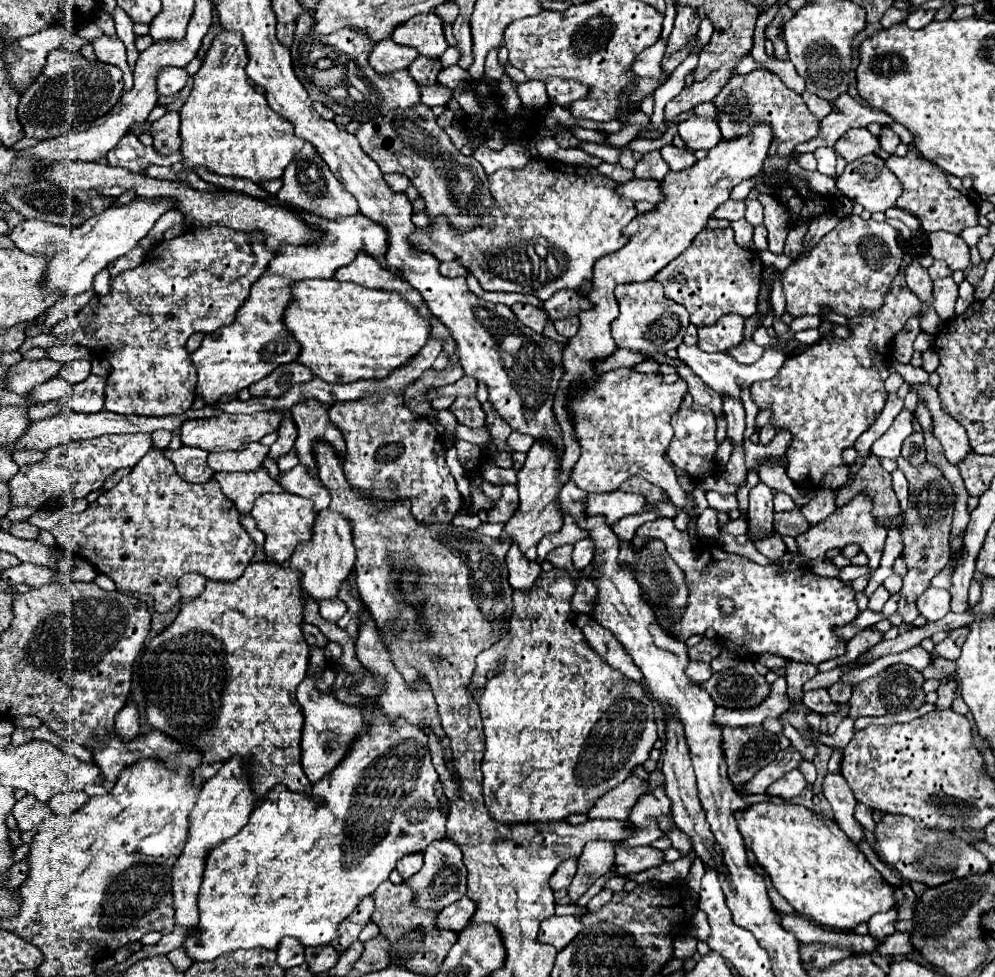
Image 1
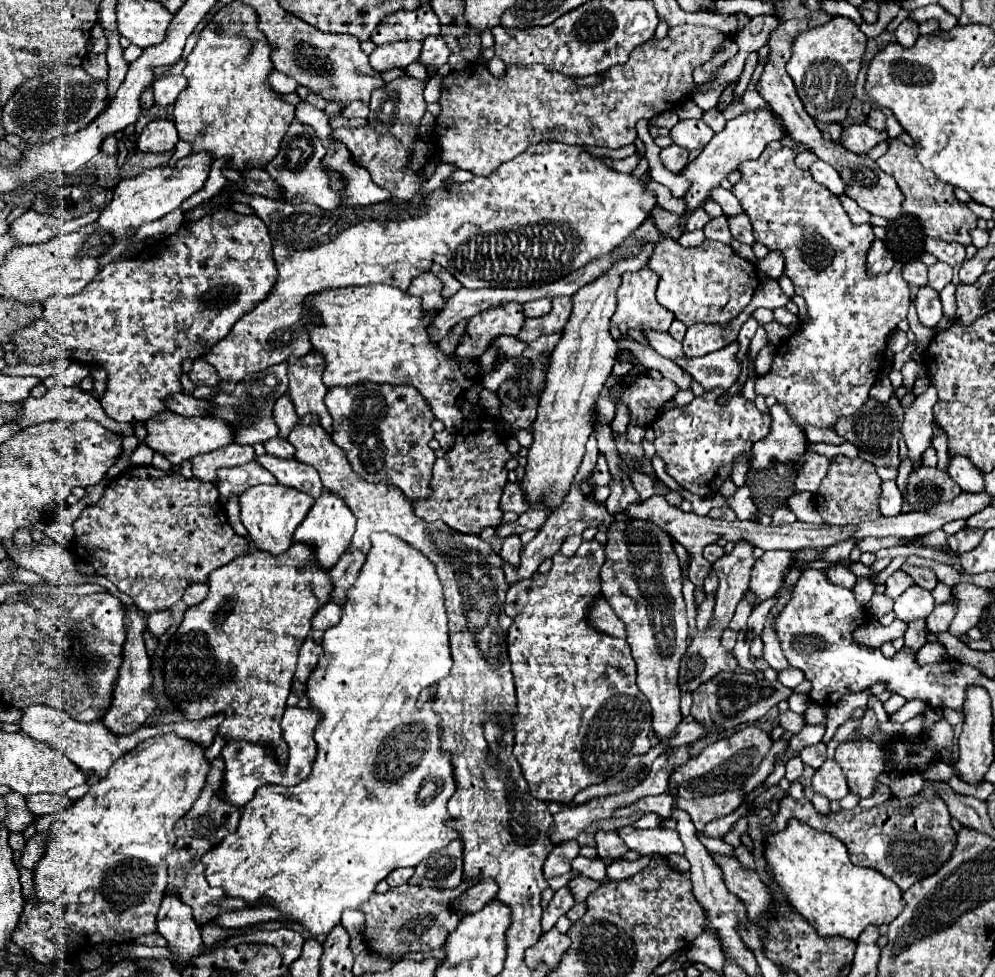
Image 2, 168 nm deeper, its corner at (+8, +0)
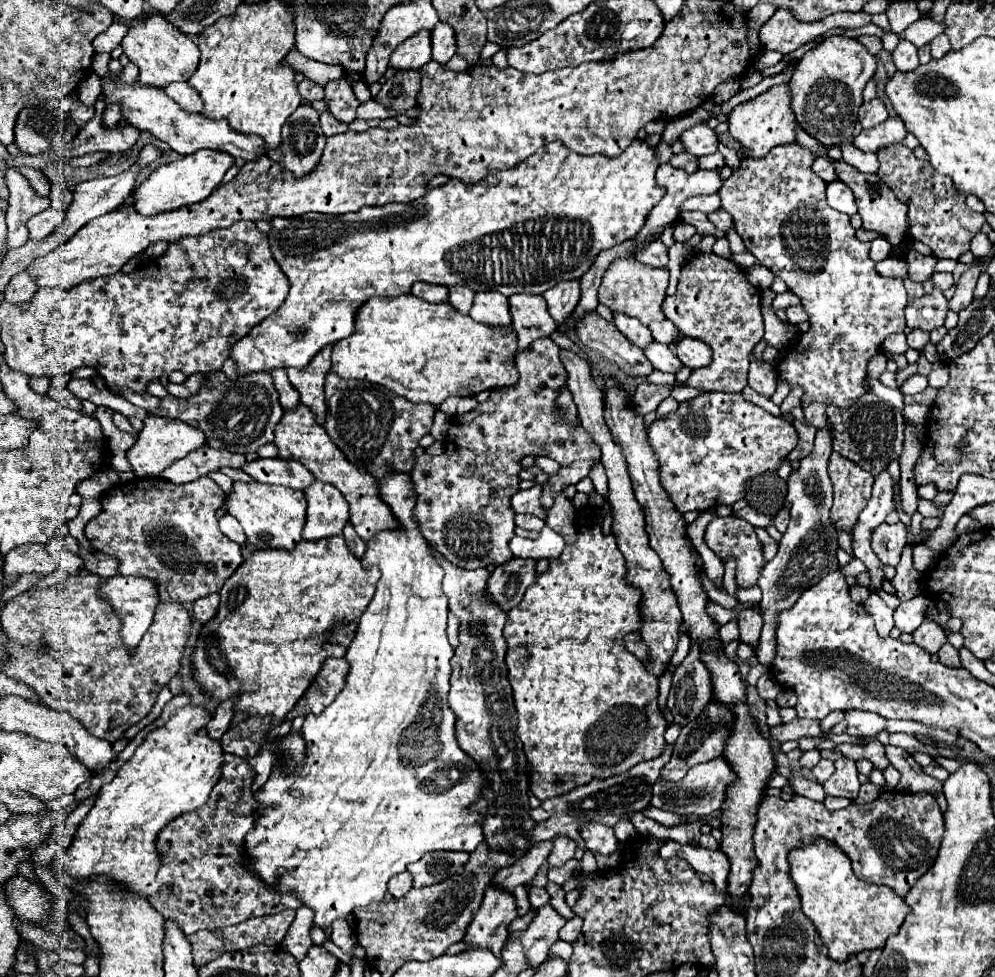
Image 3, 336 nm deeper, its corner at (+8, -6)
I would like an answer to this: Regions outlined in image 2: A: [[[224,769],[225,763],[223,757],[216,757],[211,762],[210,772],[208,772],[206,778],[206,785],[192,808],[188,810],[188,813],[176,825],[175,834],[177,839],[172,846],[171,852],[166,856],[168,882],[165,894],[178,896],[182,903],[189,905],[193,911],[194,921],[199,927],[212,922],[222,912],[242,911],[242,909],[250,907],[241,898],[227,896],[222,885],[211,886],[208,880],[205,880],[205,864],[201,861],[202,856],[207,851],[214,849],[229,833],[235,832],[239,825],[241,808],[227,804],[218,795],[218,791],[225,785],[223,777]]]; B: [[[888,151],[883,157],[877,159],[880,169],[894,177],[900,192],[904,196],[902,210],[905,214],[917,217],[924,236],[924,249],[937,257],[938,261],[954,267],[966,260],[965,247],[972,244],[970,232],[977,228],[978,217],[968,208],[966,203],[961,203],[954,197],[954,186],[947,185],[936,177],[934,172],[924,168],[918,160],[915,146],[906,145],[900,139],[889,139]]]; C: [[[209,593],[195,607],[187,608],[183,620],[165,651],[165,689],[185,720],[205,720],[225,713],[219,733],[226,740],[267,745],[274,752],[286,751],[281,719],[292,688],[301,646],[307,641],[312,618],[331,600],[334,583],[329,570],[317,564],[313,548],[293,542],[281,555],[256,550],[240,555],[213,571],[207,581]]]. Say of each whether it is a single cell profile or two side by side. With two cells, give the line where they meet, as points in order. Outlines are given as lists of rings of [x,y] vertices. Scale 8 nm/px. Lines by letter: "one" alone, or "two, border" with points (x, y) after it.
A: one
B: two, border (926, 237), (930, 236), (946, 241), (959, 242), (964, 247)
C: one

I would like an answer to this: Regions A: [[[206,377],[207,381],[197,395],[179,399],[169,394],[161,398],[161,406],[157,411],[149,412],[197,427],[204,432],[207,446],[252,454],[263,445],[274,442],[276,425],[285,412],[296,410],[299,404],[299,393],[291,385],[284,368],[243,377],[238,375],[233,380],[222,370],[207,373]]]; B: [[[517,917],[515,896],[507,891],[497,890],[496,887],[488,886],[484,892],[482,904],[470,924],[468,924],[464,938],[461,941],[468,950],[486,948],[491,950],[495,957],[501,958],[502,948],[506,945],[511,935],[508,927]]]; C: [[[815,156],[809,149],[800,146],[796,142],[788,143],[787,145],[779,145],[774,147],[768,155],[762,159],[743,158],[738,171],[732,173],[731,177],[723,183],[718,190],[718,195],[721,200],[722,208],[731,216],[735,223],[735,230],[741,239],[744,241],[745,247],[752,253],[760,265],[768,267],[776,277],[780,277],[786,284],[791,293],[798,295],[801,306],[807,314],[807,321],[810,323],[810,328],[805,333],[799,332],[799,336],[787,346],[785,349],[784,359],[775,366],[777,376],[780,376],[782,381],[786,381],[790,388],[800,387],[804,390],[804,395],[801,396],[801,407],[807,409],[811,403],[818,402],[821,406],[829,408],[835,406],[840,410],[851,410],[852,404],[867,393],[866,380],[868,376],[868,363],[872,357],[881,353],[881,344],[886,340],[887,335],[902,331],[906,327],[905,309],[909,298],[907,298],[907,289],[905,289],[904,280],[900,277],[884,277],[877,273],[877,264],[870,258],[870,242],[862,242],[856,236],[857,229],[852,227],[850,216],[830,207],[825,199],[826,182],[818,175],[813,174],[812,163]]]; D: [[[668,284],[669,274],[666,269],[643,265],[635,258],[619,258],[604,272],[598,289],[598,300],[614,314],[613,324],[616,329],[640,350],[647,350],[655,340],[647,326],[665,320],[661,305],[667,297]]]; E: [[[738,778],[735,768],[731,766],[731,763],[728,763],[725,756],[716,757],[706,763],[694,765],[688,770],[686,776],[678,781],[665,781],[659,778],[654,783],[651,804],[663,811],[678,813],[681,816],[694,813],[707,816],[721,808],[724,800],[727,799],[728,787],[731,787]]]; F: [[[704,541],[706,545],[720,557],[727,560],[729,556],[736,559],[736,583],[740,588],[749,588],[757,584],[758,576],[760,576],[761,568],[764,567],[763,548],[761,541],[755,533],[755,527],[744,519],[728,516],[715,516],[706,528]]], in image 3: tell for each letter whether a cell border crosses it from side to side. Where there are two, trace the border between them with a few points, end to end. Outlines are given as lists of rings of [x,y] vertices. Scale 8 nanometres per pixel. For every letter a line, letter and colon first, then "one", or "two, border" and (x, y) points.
A: two, border (270, 372), (278, 394), (278, 402), (284, 412)
B: one
C: one
D: two, border (614, 314), (623, 313), (635, 317), (646, 326)
E: one
F: one

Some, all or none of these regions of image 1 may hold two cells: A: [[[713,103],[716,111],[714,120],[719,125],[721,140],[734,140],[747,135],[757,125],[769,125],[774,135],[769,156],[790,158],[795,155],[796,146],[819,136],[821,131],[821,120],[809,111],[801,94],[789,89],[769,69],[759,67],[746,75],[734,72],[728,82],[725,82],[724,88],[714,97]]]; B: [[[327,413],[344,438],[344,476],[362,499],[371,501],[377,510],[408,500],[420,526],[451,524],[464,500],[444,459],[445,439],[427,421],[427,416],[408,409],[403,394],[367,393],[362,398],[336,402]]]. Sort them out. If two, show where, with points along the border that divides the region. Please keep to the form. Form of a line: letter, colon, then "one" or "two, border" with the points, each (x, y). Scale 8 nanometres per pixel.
A: one
B: one

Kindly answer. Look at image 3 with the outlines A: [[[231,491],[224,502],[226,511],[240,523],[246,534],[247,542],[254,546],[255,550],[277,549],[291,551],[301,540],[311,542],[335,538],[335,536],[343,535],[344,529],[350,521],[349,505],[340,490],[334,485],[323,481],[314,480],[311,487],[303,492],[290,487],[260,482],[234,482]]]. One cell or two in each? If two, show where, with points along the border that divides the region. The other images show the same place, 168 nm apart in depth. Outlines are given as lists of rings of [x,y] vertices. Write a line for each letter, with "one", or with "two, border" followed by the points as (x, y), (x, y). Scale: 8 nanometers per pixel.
A: two, border (303, 491), (306, 511), (305, 522), (300, 535), (302, 539)

